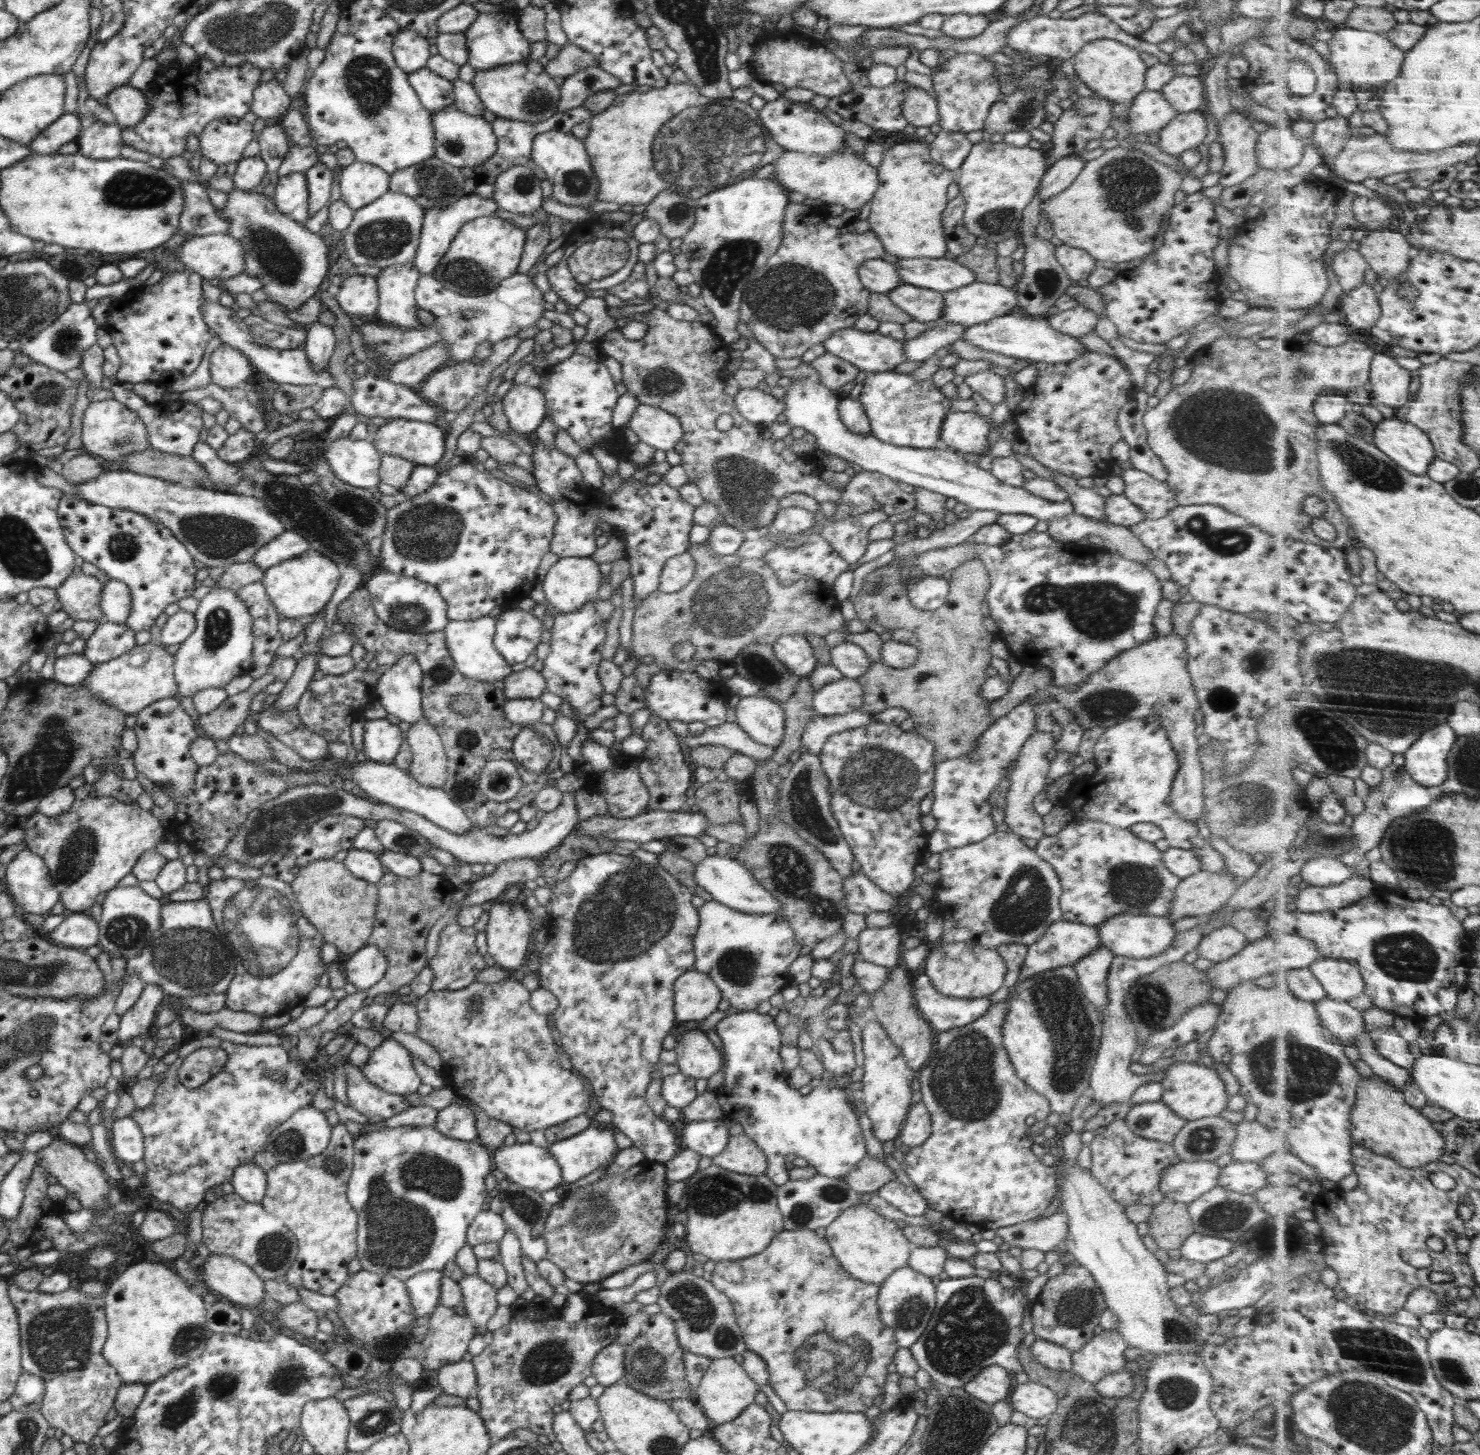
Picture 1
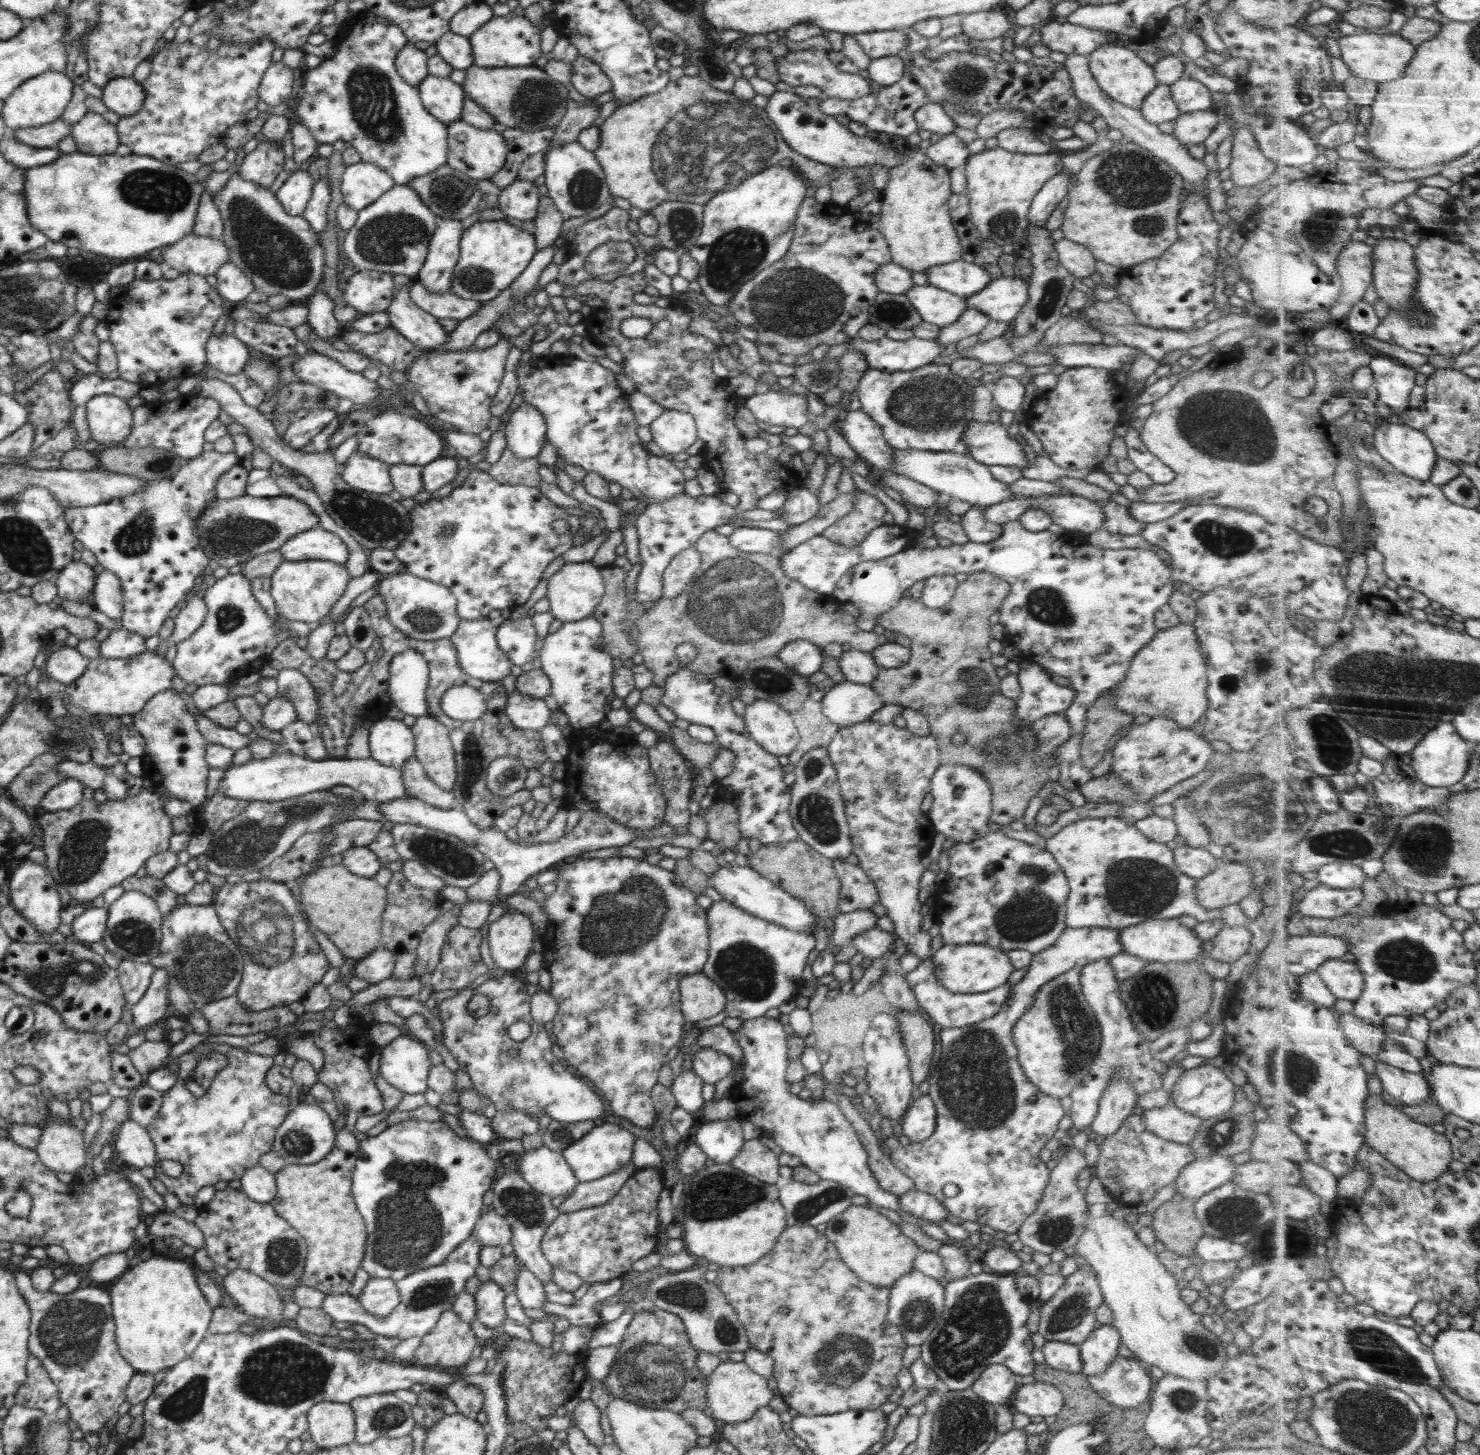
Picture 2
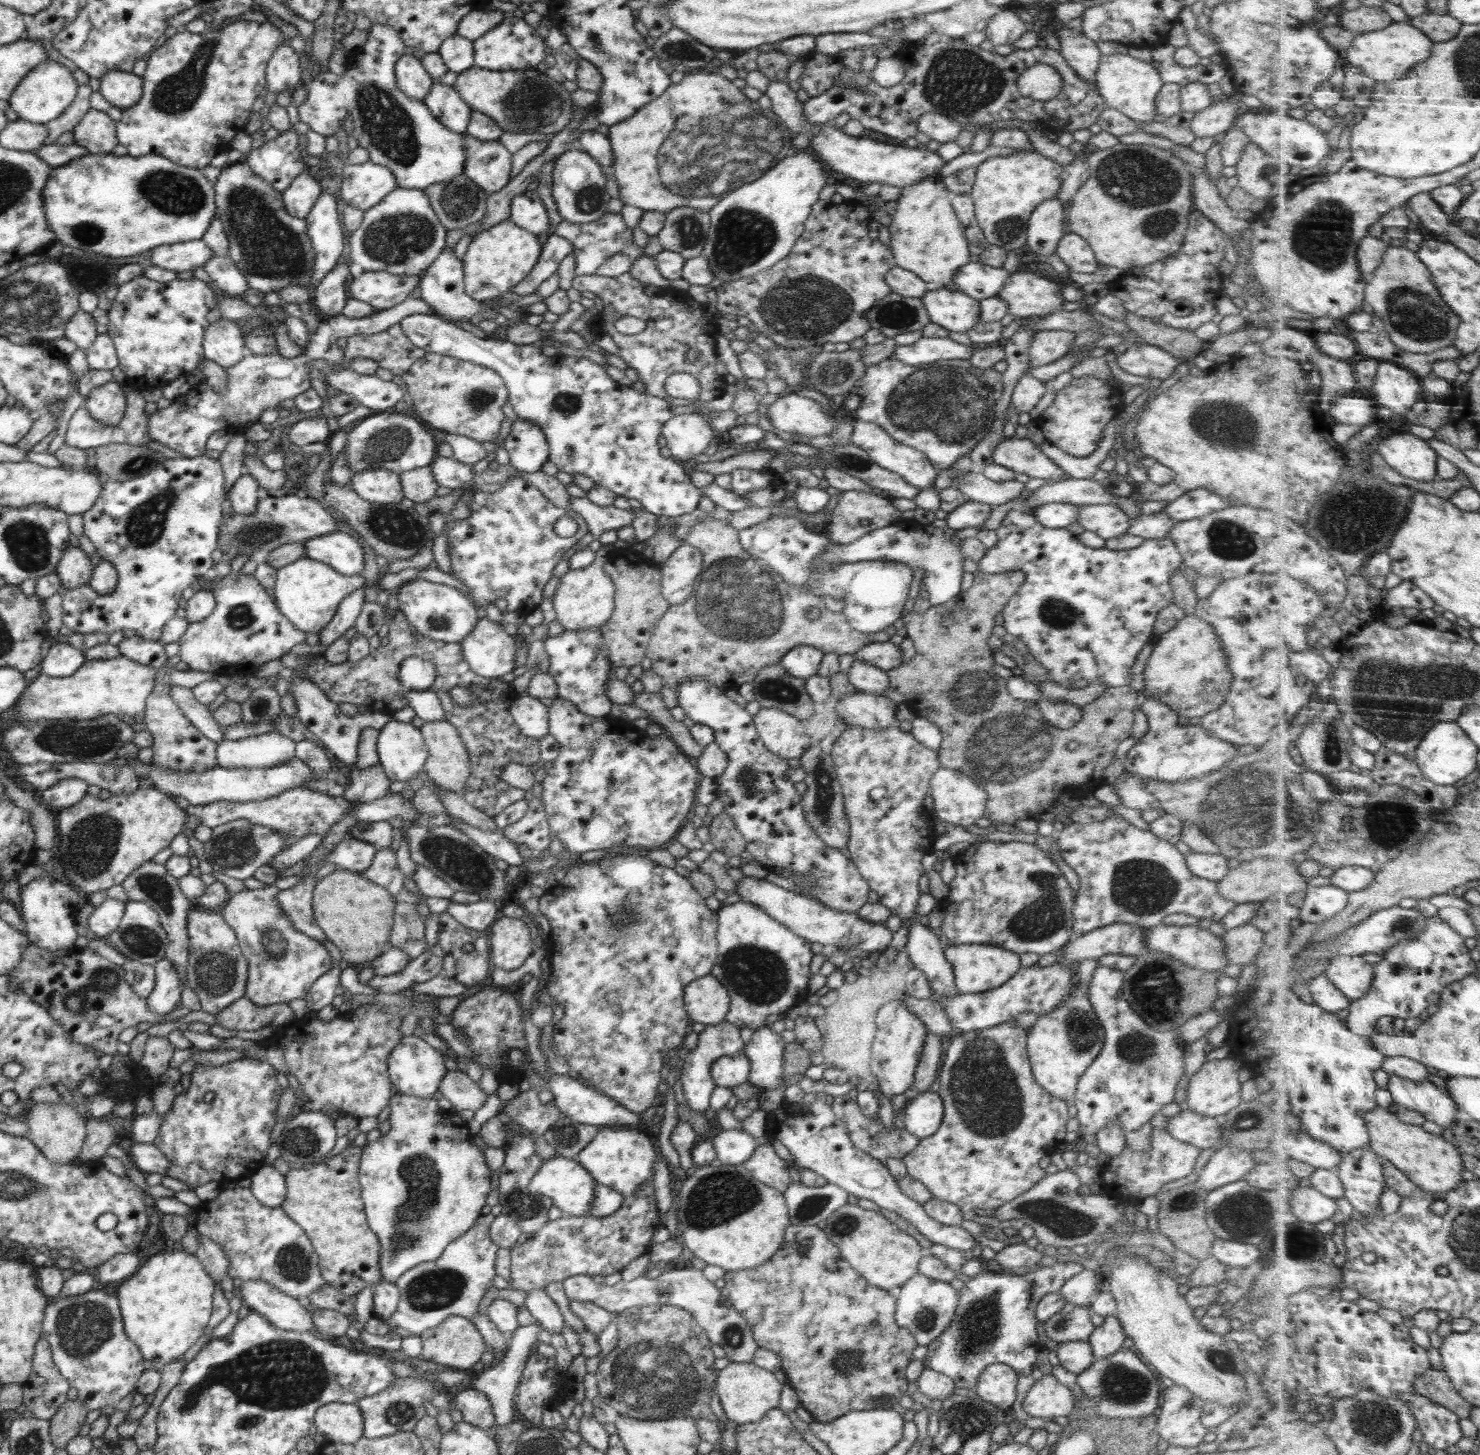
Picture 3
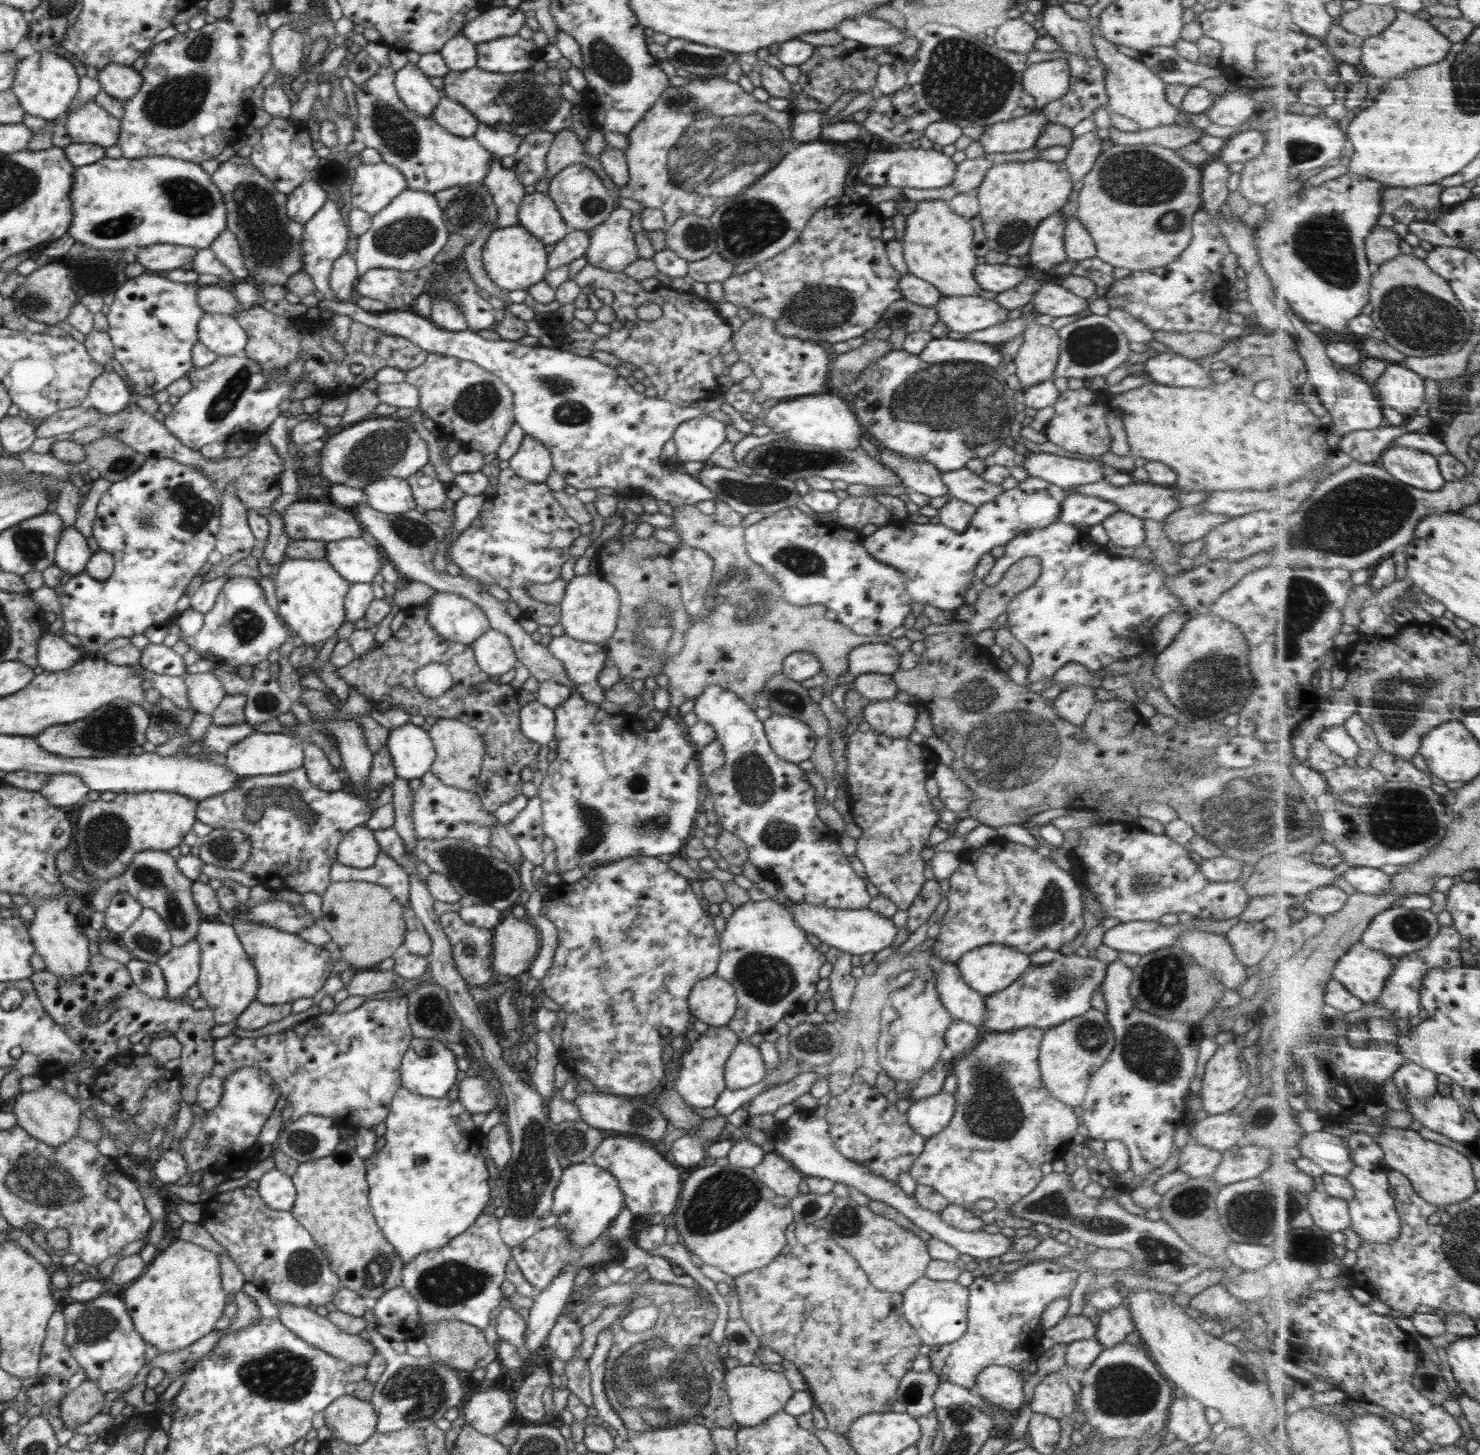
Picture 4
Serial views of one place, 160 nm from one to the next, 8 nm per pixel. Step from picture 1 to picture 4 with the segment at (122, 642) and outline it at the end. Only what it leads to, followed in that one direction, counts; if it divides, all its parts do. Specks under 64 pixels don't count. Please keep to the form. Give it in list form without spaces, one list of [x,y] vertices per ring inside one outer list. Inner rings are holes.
[[[163,643],[142,648],[139,664],[150,672],[178,677],[184,675],[187,668],[183,658]]]

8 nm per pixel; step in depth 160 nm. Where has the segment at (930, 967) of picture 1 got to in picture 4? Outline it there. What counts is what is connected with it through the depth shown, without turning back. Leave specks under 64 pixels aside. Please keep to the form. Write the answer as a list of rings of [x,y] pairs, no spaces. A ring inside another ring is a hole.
[[[986,944],[957,960],[964,982],[983,995],[1008,988],[1031,965],[1030,957],[1003,944]]]

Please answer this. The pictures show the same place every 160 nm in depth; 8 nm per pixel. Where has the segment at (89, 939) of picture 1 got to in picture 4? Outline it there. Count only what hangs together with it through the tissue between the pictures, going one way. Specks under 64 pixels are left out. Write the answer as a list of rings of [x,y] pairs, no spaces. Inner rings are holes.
[[[118,892],[110,901],[104,914],[104,927],[122,934],[140,916],[143,906],[127,892]]]

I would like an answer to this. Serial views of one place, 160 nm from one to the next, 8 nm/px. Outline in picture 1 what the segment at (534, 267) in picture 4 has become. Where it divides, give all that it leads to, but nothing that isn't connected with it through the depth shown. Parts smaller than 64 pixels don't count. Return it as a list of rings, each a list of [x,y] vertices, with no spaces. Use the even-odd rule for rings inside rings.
[[[496,215],[469,220],[450,243],[450,250],[436,268],[436,277],[448,290],[466,296],[482,296],[493,291],[505,278],[518,274],[526,233],[522,228]]]

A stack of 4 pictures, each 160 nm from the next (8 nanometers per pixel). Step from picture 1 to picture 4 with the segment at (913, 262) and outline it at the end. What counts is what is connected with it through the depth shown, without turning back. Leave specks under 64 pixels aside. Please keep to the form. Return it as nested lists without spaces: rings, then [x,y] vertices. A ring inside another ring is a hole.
[[[978,264],[974,268],[974,278],[983,290],[1001,293],[1014,288],[1027,277],[1022,268],[1006,264]]]

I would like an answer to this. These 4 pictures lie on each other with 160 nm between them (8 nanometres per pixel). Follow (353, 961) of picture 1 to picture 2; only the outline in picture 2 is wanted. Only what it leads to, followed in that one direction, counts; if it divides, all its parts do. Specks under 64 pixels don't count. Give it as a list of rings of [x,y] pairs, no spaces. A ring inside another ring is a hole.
[[[380,946],[360,959],[360,962],[354,967],[354,976],[364,978],[373,985],[381,980],[391,978],[395,962],[394,953]]]

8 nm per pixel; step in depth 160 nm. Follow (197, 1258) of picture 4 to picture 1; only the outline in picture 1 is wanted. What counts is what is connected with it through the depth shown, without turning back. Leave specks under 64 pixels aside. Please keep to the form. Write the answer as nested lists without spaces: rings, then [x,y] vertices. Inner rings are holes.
[[[140,1262],[129,1266],[110,1286],[103,1296],[107,1320],[107,1339],[102,1356],[117,1370],[123,1383],[152,1384],[180,1367],[186,1367],[204,1352],[213,1330],[207,1327],[207,1306],[202,1294],[194,1291],[168,1262]]]

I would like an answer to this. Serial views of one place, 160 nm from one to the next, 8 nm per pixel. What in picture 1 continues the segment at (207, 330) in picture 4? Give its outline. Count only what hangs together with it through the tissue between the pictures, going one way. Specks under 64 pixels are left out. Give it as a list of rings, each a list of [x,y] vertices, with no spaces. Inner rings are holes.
[[[222,344],[216,348],[209,360],[211,382],[222,388],[238,388],[242,382],[254,378],[255,369],[237,348]]]

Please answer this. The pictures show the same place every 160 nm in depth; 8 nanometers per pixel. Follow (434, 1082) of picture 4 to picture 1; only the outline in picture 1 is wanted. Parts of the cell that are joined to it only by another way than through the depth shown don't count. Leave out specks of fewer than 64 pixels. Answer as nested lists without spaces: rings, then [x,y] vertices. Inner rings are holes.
[[[388,1037],[372,1051],[361,1068],[362,1075],[372,1085],[394,1095],[416,1093],[421,1079],[414,1070],[411,1054],[395,1039]]]

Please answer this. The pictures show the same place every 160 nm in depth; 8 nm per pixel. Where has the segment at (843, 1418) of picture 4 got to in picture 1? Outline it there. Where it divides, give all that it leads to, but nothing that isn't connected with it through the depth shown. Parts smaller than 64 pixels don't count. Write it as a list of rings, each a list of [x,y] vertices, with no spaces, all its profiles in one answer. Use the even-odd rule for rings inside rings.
[[[786,1231],[770,1241],[770,1244],[757,1255],[740,1260],[725,1260],[716,1262],[710,1282],[723,1292],[732,1303],[733,1311],[742,1331],[743,1341],[747,1350],[757,1354],[768,1367],[768,1382],[786,1404],[787,1410],[808,1412],[866,1412],[873,1405],[874,1397],[883,1394],[886,1375],[890,1373],[894,1362],[894,1353],[898,1350],[893,1328],[886,1326],[879,1317],[878,1291],[879,1284],[868,1284],[850,1276],[850,1273],[840,1266],[833,1255],[829,1242],[818,1236],[814,1231]]]

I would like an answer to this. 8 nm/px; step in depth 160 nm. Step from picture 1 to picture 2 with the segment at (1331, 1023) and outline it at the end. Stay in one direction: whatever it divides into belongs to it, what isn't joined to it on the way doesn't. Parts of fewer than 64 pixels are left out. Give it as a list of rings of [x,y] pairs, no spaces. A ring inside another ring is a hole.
[[[1336,1007],[1332,1009],[1341,1017],[1342,1029],[1358,1049],[1373,1057],[1385,1050],[1389,1038],[1384,1035],[1383,1025],[1367,1021],[1355,1012],[1342,1013]]]

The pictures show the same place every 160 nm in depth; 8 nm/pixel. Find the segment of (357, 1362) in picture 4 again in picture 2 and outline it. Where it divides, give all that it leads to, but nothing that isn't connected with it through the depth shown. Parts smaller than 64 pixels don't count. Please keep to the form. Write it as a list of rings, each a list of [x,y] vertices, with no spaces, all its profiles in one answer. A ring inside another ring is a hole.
[[[234,1267],[218,1279],[227,1298],[238,1302],[239,1308],[253,1317],[268,1317],[275,1326],[290,1323],[282,1311],[286,1302],[276,1286],[253,1272]]]

